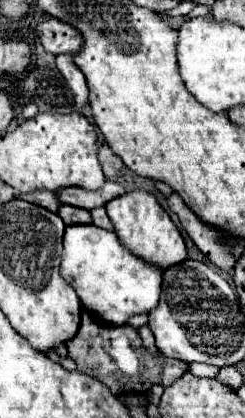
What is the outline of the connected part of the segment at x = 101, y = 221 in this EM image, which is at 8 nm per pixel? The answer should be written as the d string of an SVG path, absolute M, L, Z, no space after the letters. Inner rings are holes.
M106 208L90 210L90 214L92 214L92 220L94 220L94 226L104 228L104 230L114 230L114 228L112 228L112 222L110 222L110 218L108 218L108 214L106 214Z

